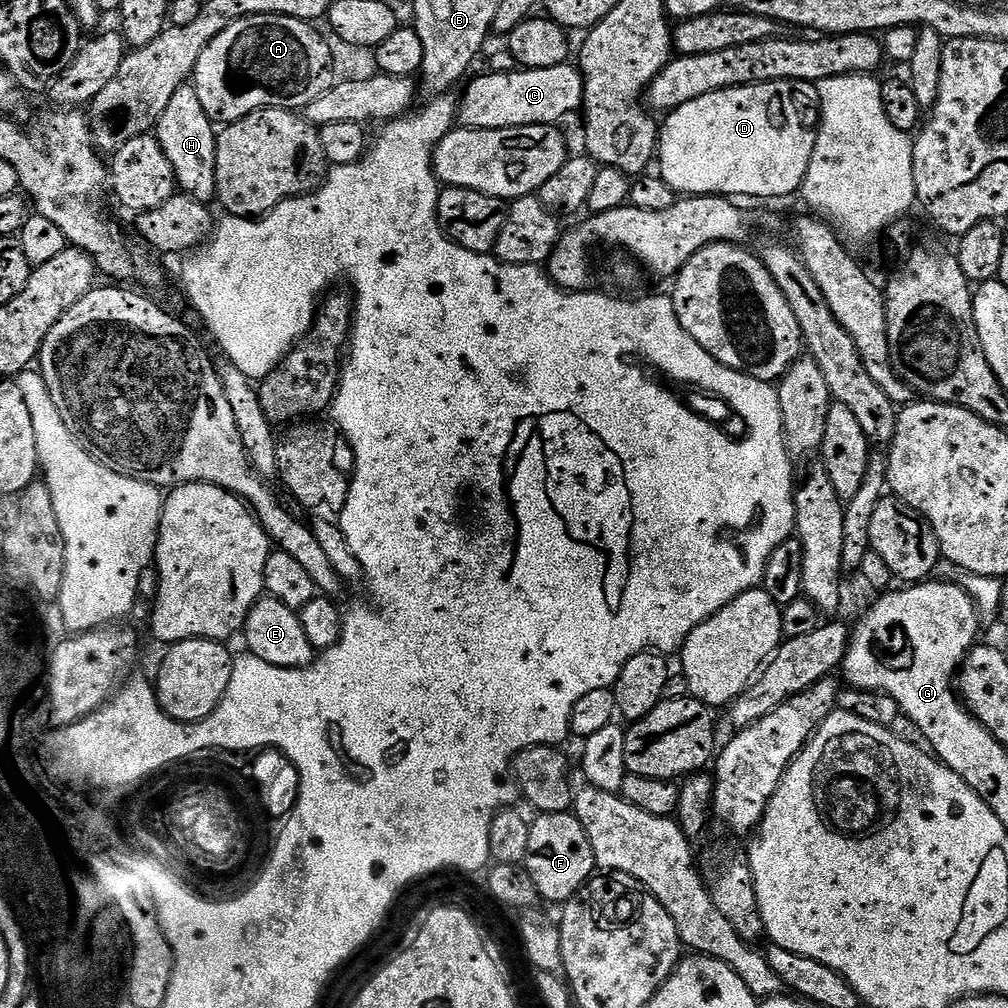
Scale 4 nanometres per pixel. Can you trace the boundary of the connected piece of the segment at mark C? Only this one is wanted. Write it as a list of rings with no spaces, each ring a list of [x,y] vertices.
[[[565,62],[549,68],[520,68],[516,72],[492,72],[467,81],[468,89],[458,103],[458,120],[465,128],[521,128],[535,124],[559,125],[563,116],[579,109],[584,102],[584,77],[579,67]]]

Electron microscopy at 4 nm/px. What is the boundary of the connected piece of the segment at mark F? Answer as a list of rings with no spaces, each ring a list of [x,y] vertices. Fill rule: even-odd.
[[[571,811],[546,812],[535,817],[530,824],[530,842],[526,846],[524,871],[530,874],[541,901],[560,900],[567,902],[588,883],[597,871],[594,850],[586,830],[578,823]]]

